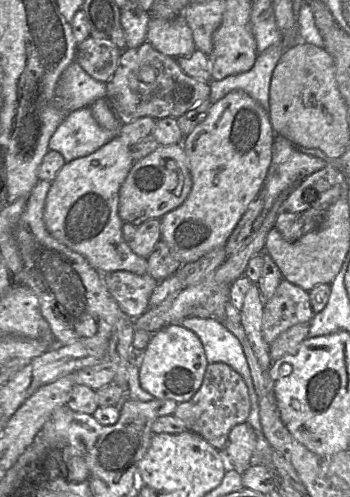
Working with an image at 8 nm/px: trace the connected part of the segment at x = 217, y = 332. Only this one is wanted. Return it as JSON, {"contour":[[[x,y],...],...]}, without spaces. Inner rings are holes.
{"contour":[[[190,316],[182,320],[180,324],[199,337],[209,364],[226,363],[242,376],[247,385],[251,402],[251,409],[246,422],[258,434],[262,434],[258,398],[248,362],[238,338],[221,321],[215,319]]]}

